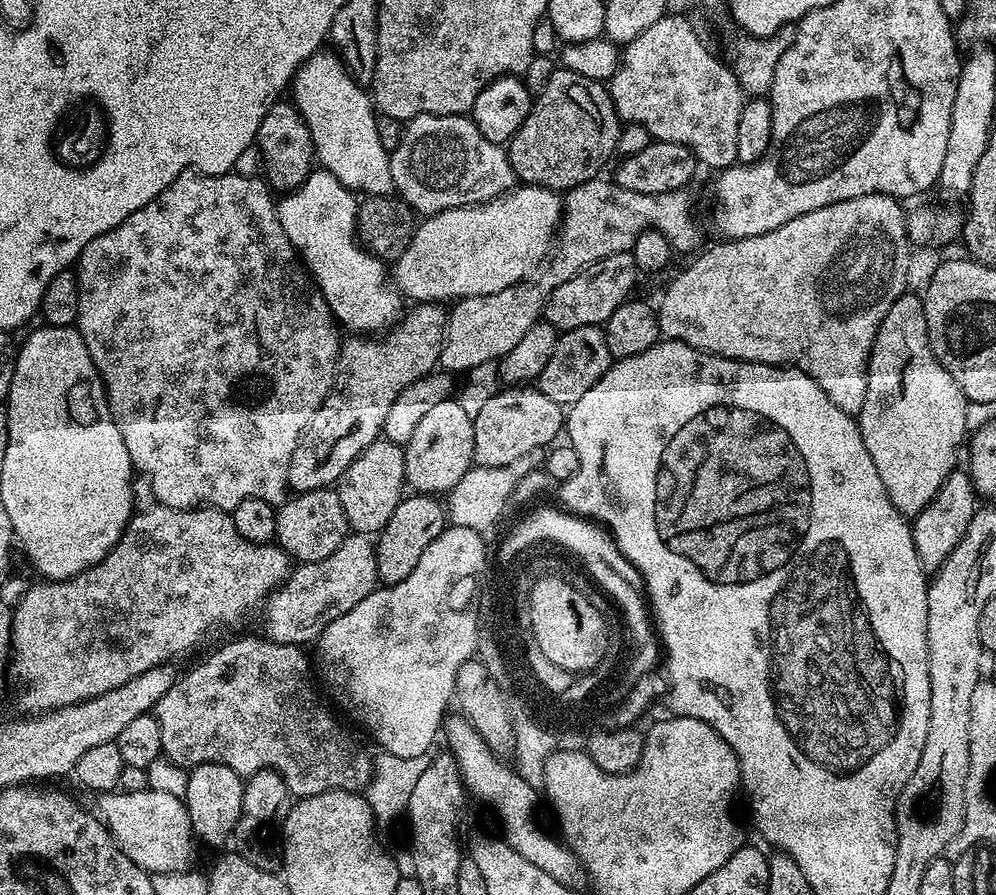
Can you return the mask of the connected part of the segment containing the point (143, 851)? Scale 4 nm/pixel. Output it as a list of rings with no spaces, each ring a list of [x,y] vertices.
[[[147,787],[125,792],[102,792],[95,797],[94,811],[98,819],[116,839],[116,845],[146,873],[170,874],[187,872],[196,860],[198,841],[192,835],[188,808],[183,799],[174,794],[162,794]]]

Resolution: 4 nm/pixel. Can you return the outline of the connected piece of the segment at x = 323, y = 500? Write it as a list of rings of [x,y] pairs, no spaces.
[[[332,486],[289,495],[276,508],[276,522],[275,543],[293,561],[302,564],[313,564],[322,562],[322,558],[330,558],[330,554],[334,554],[334,550],[338,550],[338,546],[342,546],[344,539],[350,535],[342,502]]]

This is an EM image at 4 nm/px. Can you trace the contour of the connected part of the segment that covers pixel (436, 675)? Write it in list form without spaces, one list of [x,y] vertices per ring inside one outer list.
[[[452,524],[445,527],[444,532],[438,534],[438,538],[434,538],[434,542],[430,542],[430,546],[426,546],[422,558],[418,558],[418,566],[414,566],[414,570],[410,570],[407,578],[397,584],[377,587],[375,592],[366,594],[366,598],[362,598],[362,602],[358,602],[358,606],[354,606],[354,610],[346,610],[346,614],[342,614],[342,618],[334,618],[334,622],[330,622],[330,626],[326,626],[326,630],[322,630],[320,639],[315,641],[314,664],[318,669],[319,679],[320,676],[324,679],[324,684],[328,687],[329,694],[336,699],[337,706],[350,719],[357,720],[381,744],[380,748],[383,751],[398,755],[399,758],[415,758],[429,751],[428,747],[436,740],[436,731],[439,728],[441,731],[442,723],[445,721],[444,711],[447,710],[448,704],[450,708],[453,703],[458,666],[473,659],[474,653],[477,651],[477,617],[474,615],[472,607],[478,596],[480,575],[484,572],[484,539],[485,537],[481,533],[470,530],[466,526]]]

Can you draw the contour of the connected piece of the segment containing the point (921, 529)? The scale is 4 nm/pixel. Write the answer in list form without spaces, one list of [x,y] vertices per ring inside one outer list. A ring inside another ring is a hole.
[[[954,470],[948,475],[946,482],[942,482],[938,494],[934,494],[931,502],[911,521],[914,550],[918,550],[920,565],[928,574],[935,574],[942,562],[950,558],[954,546],[962,542],[966,526],[970,526],[970,518],[974,518],[978,507],[978,493],[972,484],[971,475],[967,471],[960,471]]]

